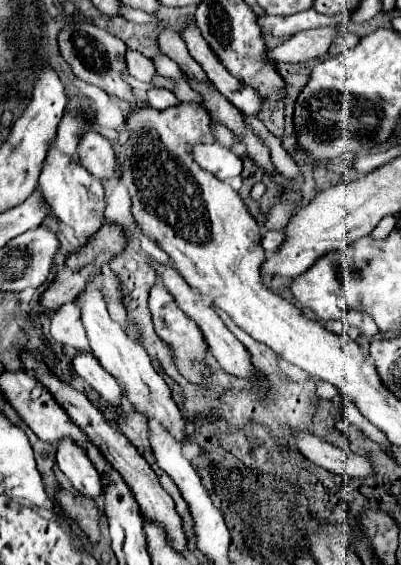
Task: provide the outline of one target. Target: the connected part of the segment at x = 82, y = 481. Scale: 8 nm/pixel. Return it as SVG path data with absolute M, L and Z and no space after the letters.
M58 443L58 453L56 453L58 467L78 493L98 503L102 497L100 475L92 467L92 461L84 455L84 451L78 449L80 447L76 447L76 443Z

